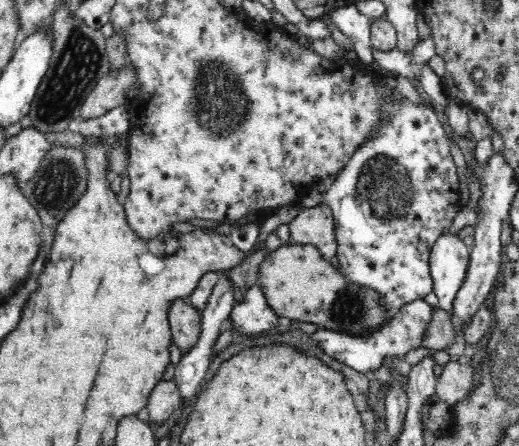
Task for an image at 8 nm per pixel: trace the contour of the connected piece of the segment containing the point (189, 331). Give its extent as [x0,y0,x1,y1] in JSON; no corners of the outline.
[168,299,201,356]

